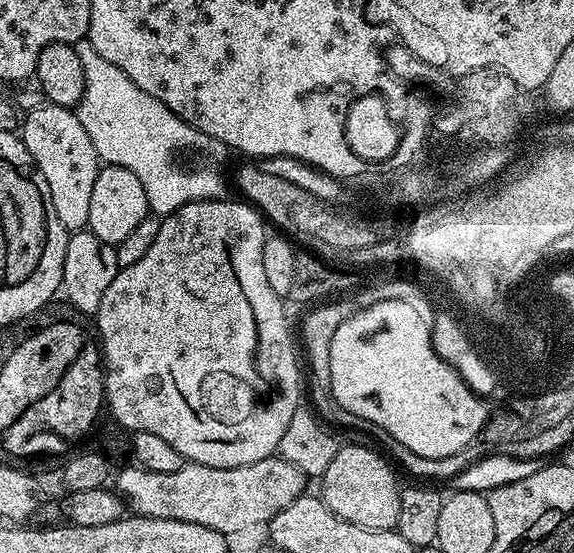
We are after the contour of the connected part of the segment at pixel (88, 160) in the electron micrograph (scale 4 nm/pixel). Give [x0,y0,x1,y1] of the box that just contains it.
[20,104,100,232]

